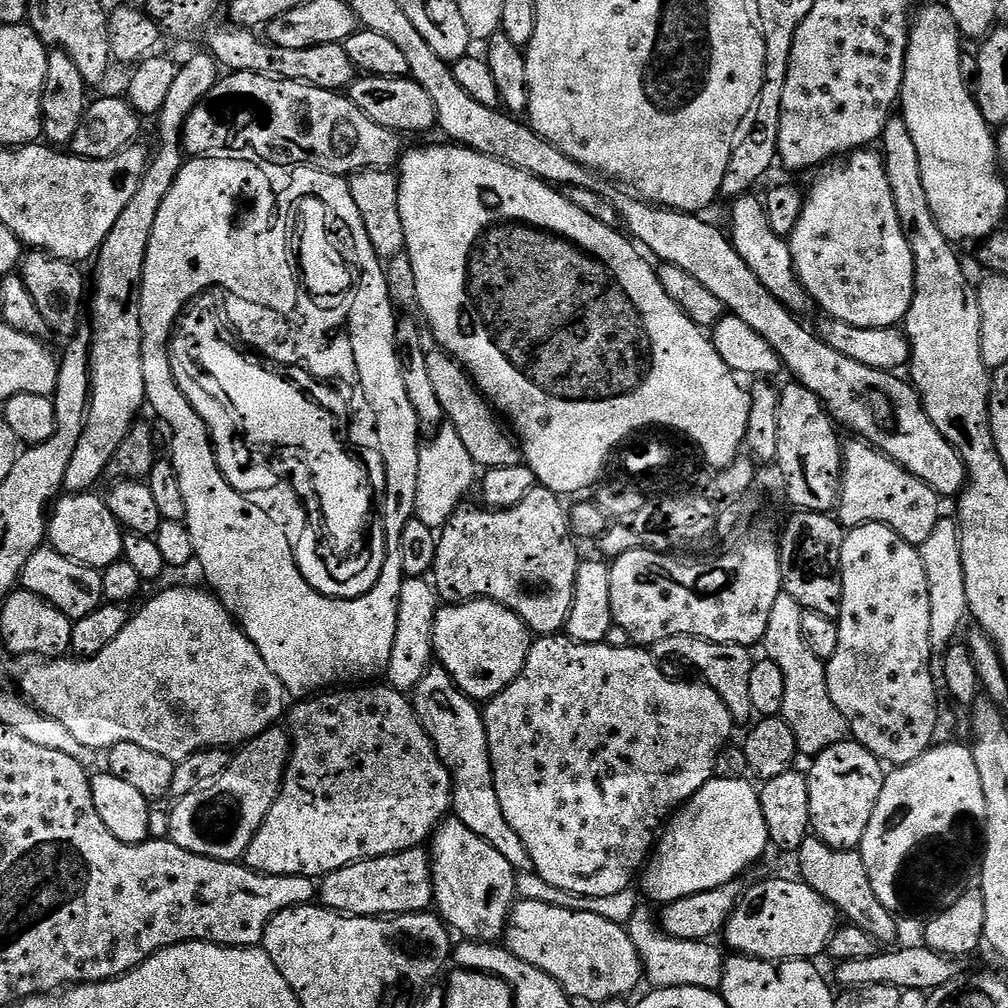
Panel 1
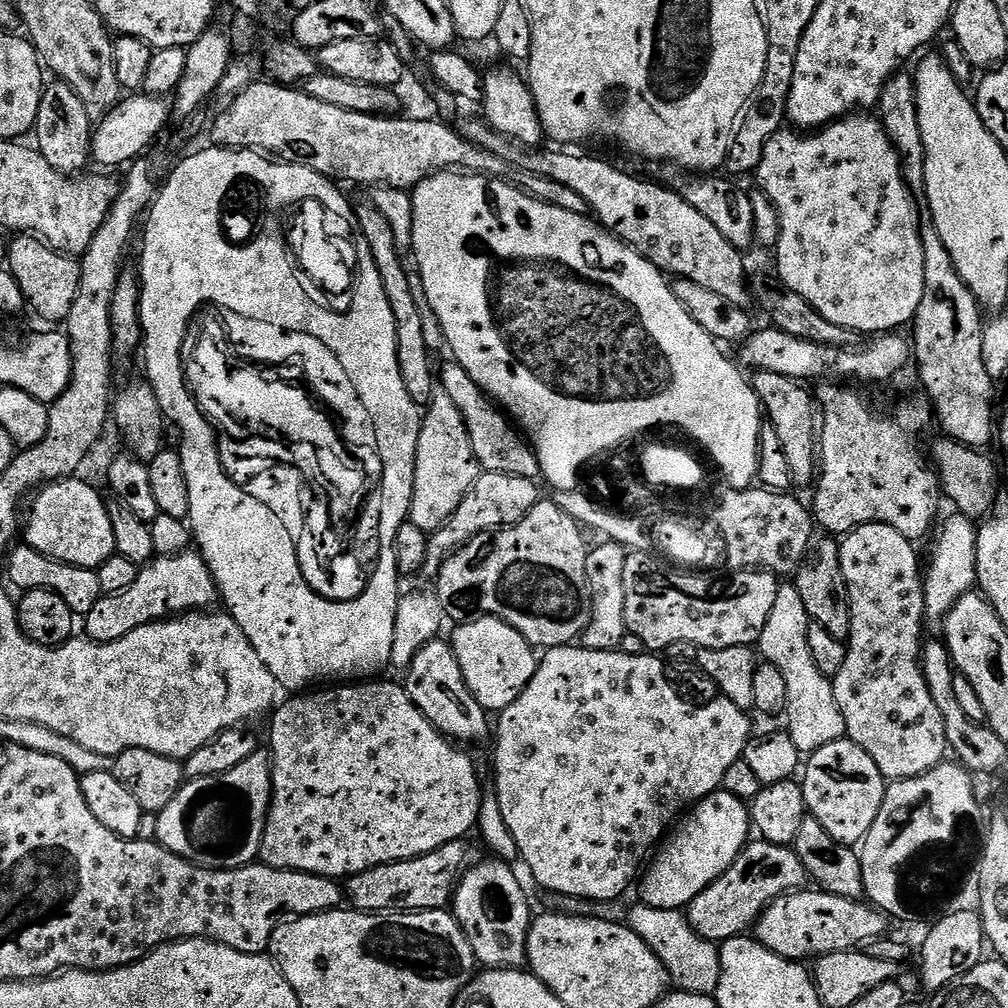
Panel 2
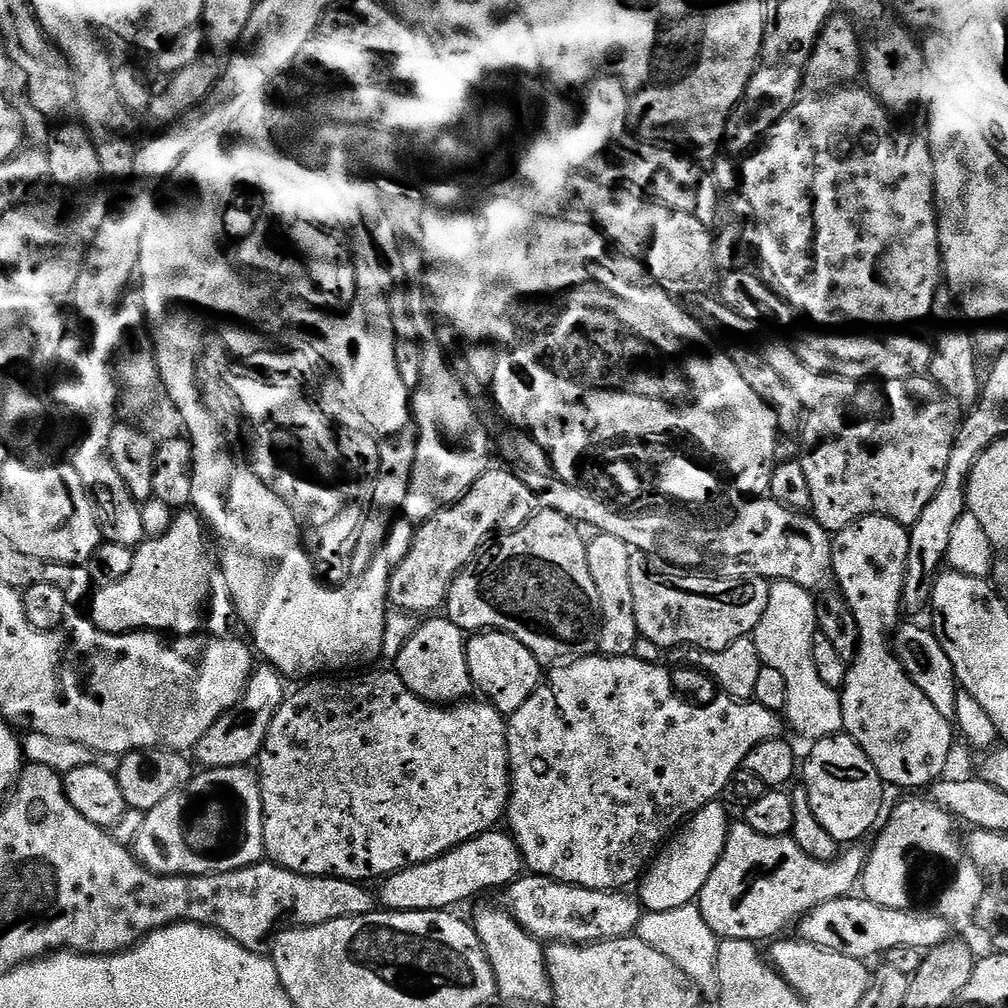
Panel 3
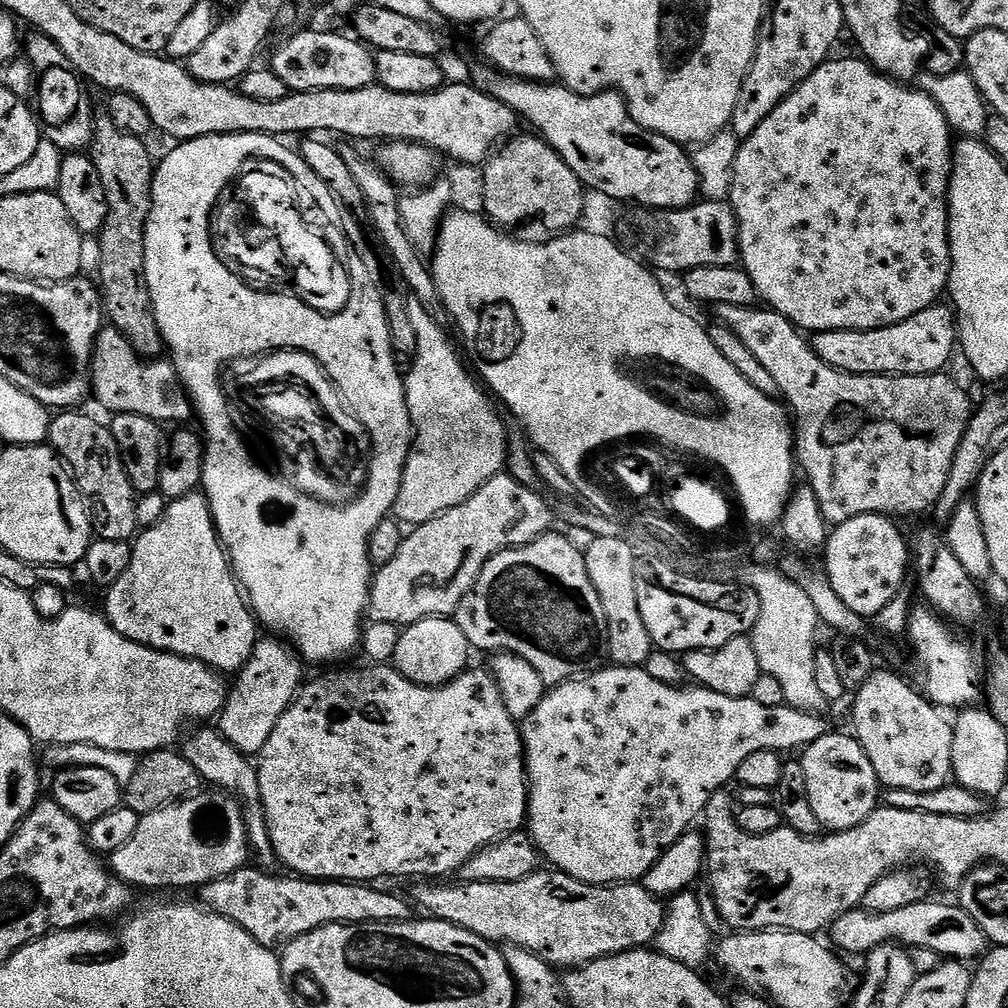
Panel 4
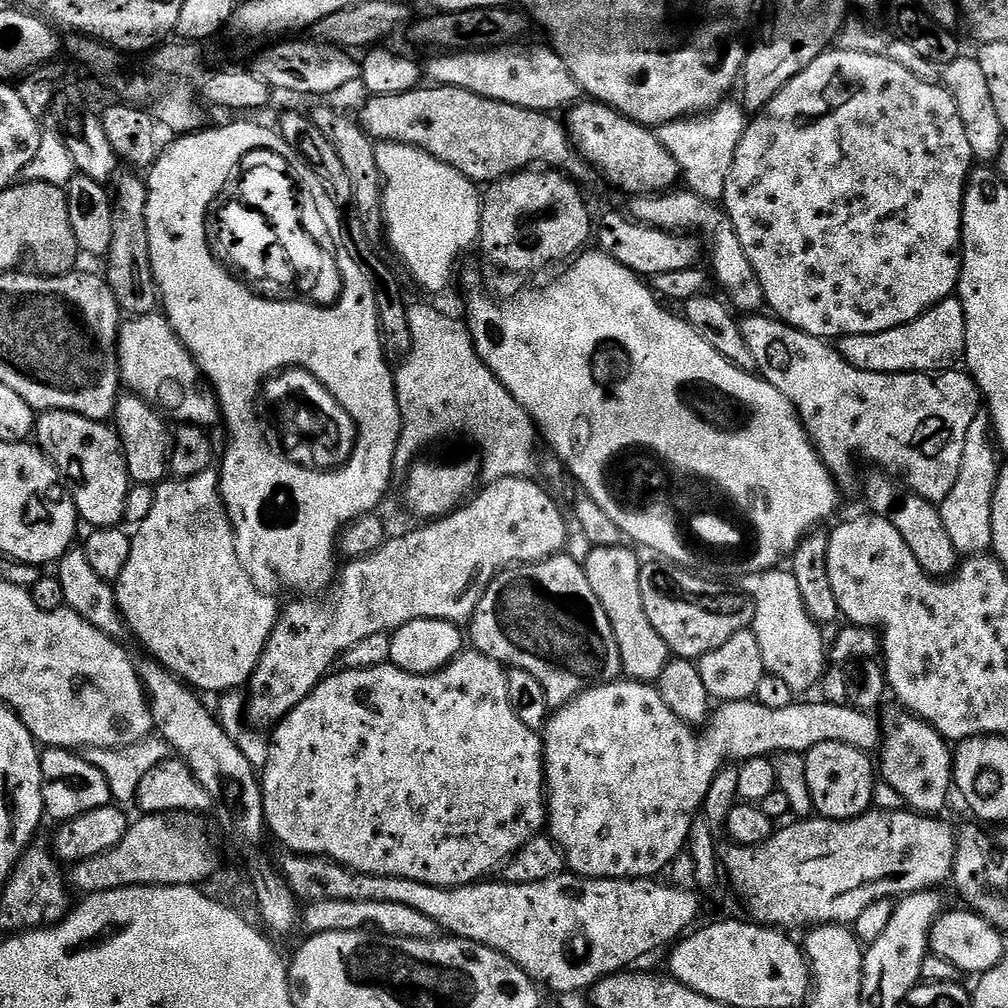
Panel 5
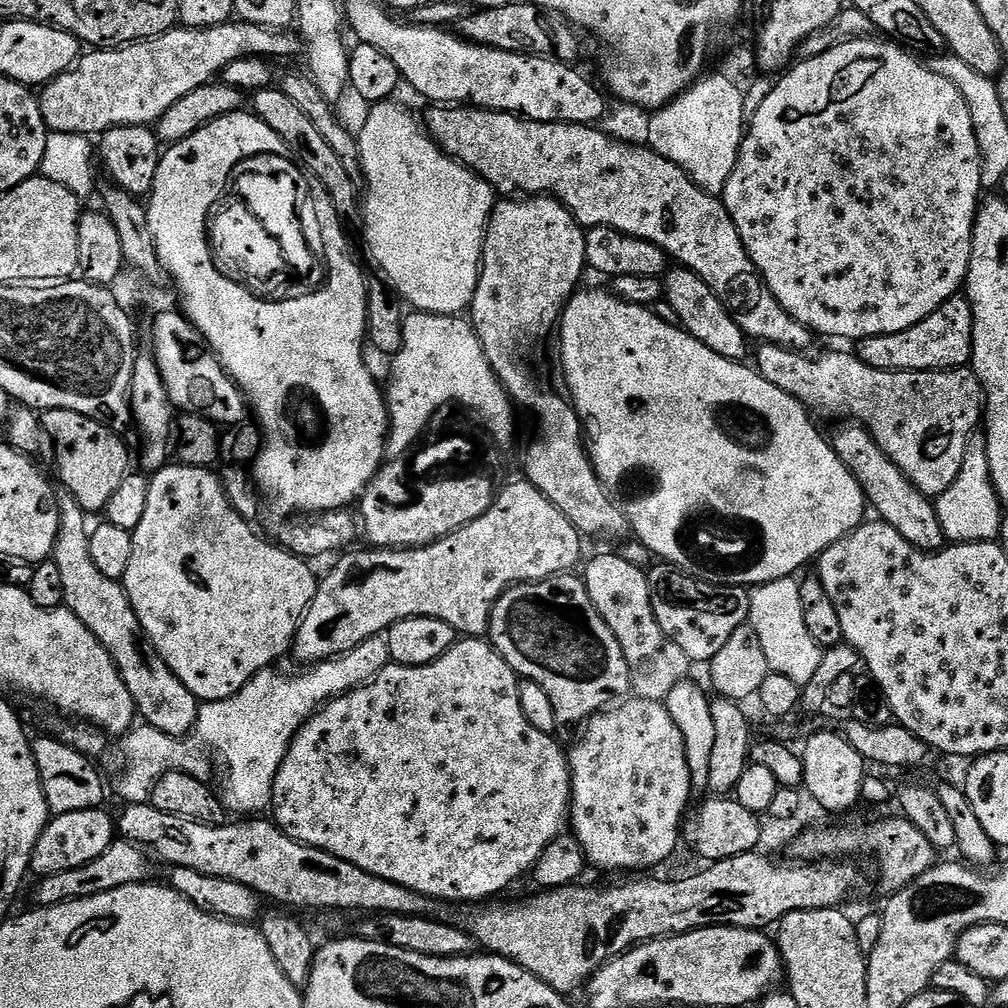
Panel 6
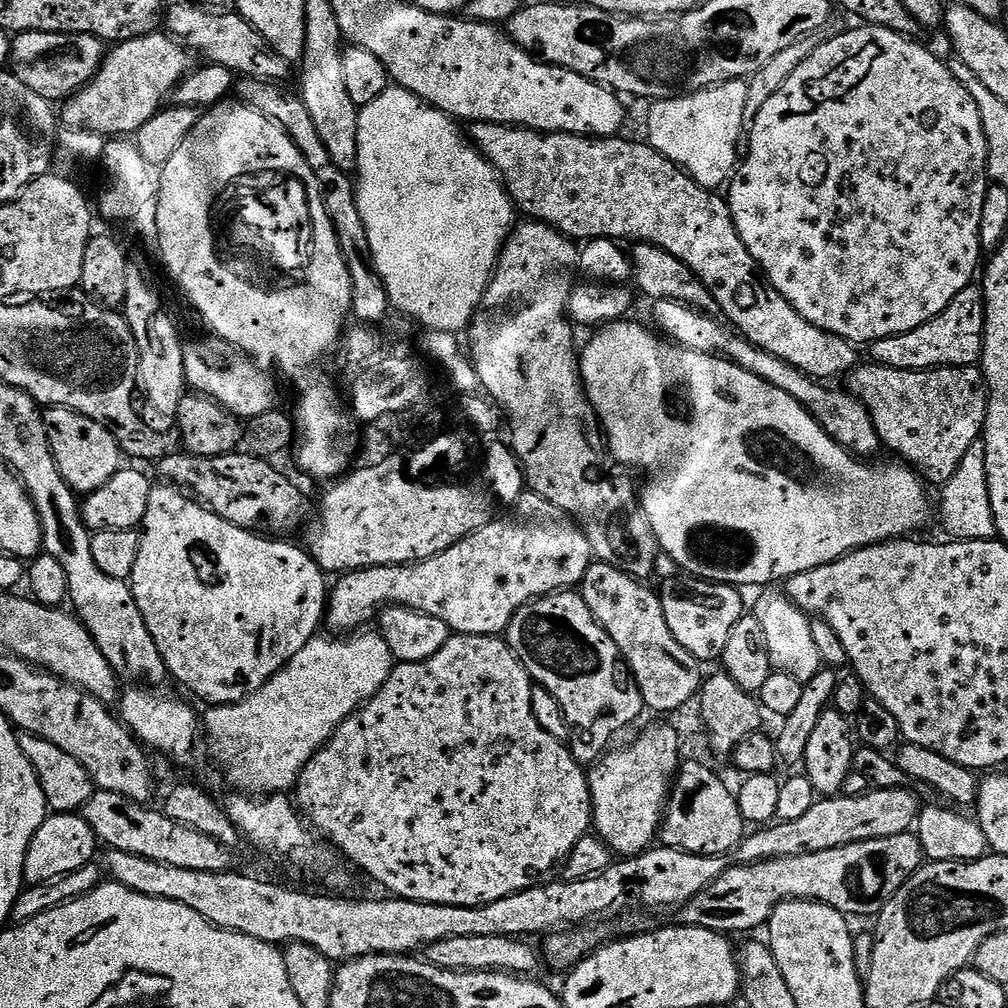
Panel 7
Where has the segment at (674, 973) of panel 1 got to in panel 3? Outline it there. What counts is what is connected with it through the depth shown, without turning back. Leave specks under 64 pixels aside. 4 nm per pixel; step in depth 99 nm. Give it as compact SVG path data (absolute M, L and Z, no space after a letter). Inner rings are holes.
M695 903L676 907L674 910L643 913L636 927L635 935L648 945L662 952L679 969L691 978L692 984L701 992L705 1002L717 1003L721 996L718 950L720 939L710 930L699 905Z

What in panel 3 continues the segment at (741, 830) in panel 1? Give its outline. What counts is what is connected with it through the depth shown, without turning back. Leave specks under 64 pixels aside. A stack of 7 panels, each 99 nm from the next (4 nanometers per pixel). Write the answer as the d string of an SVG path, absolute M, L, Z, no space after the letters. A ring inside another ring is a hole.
M713 802L702 806L692 816L687 817L686 823L671 837L670 842L665 843L656 853L651 864L648 865L643 876L638 881L638 899L649 912L674 910L676 907L693 903L699 897L701 890L706 886L710 878L710 870L718 866L718 862L724 853L726 838L730 831L729 809L723 803Z

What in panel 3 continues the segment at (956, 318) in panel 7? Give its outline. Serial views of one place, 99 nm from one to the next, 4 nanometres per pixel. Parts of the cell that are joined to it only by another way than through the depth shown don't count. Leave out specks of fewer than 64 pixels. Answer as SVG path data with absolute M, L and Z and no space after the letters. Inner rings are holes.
M812 330L805 336L794 340L794 347L798 358L810 366L818 374L837 376L847 380L859 380L861 382L883 382L885 380L905 380L911 376L923 376L932 367L934 344L924 336L911 336L908 330L888 330L885 336L843 336L840 330Z

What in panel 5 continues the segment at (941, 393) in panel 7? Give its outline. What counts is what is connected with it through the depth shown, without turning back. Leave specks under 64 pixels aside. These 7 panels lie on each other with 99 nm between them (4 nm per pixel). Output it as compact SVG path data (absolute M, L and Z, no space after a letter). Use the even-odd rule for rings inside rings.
M748 314L740 320L742 338L746 338L750 354L754 354L756 372L770 382L778 394L790 398L816 453L837 485L845 486L855 478L856 456L861 456L931 504L939 505L951 494L954 482L958 482L958 470L962 470L962 449L966 446L970 422L974 422L982 410L980 389L967 371L945 370L939 374L899 372L891 376L858 370L850 366L839 347L829 341L792 328L779 318L764 315Z

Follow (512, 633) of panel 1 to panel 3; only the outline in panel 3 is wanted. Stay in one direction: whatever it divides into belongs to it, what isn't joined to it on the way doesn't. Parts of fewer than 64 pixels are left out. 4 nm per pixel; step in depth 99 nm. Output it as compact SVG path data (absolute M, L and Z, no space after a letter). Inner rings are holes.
M478 632L468 642L468 665L472 687L499 712L511 714L534 694L542 679L542 662L518 638L505 632Z

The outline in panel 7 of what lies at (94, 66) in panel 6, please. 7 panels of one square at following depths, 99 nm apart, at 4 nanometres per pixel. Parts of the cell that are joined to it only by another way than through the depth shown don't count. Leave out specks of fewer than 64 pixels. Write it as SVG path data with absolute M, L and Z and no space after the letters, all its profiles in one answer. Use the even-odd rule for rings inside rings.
M155 31L150 35L117 43L105 55L95 78L65 100L60 110L60 120L65 127L84 128L103 136L122 138L136 133L163 107L180 79L193 67L189 49L167 33Z

